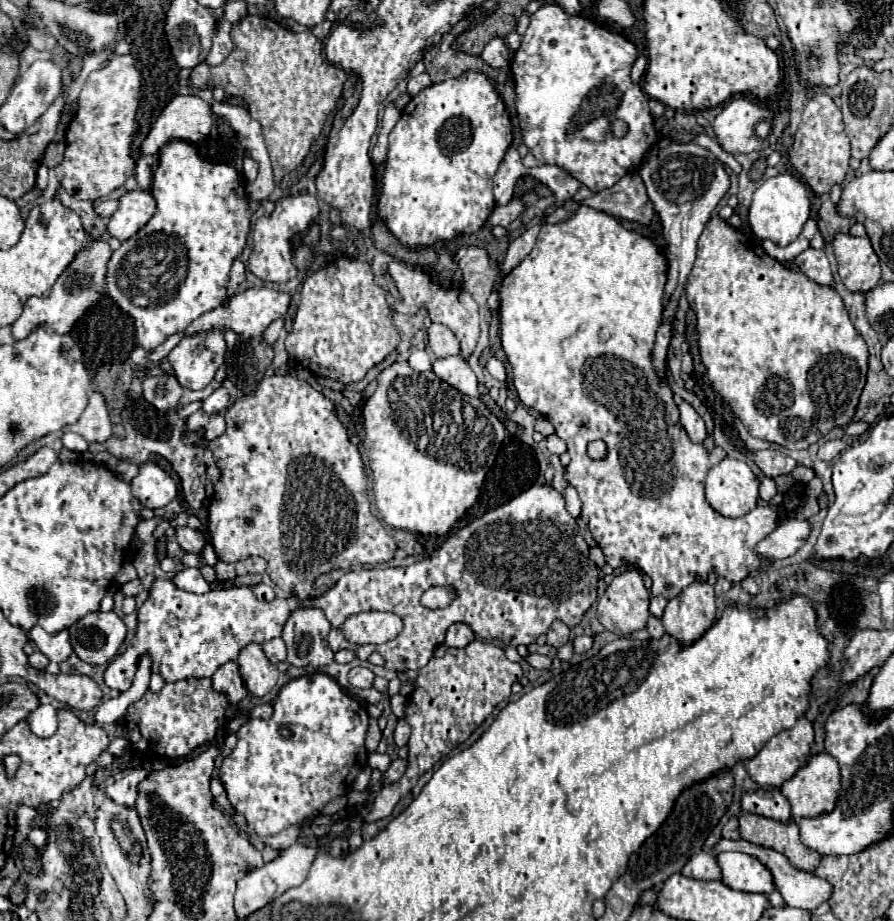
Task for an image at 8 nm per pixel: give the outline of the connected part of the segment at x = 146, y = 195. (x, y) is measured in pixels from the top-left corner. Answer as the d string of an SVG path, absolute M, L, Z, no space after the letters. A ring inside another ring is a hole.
M133 190L121 196L117 212L111 216L109 234L117 240L129 240L135 236L155 214L155 198L149 190Z

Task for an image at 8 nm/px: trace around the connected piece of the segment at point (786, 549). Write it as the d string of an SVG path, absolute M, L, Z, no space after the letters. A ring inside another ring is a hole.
M787 518L777 526L777 530L767 536L759 546L757 552L769 560L783 560L787 556L793 556L809 538L811 524L807 520Z

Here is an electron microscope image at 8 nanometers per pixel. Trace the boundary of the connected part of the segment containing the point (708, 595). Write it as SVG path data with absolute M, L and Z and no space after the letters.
M695 580L679 596L675 596L663 614L663 628L683 646L699 640L715 622L713 586Z

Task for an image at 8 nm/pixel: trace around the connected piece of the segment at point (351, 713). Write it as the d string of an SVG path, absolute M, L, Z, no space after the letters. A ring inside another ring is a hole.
M315 672L287 682L275 700L275 714L269 720L251 718L247 724L243 724L237 732L239 740L235 748L229 756L225 756L219 768L219 778L223 780L229 802L237 814L245 816L247 826L259 838L275 836L291 824L297 824L301 818L323 810L329 800L353 790L353 780L367 766L367 726L367 710L357 700L347 696L331 676ZM279 726L289 726L293 730L293 738L285 740L279 734Z

